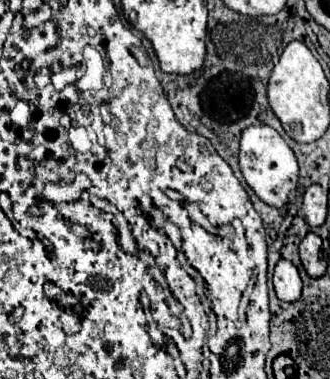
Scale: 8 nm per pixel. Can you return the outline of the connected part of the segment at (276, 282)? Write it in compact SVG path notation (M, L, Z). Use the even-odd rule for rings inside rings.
M281 259L277 265L275 265L275 271L273 271L273 287L275 287L275 293L279 297L279 301L297 301L301 297L301 277L297 273L297 267L287 261L287 259Z

